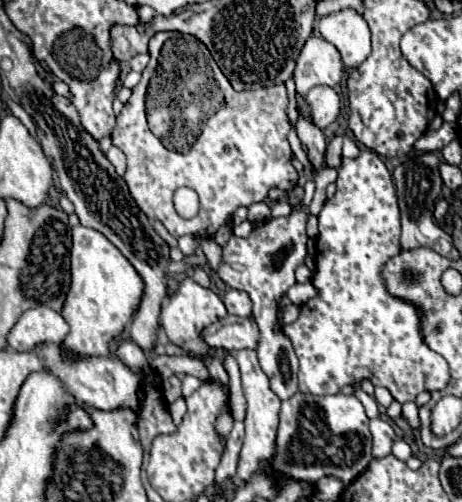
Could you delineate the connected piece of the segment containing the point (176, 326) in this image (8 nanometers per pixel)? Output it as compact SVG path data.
M187 277L185 281L179 283L175 295L169 297L169 303L163 307L163 311L161 311L161 325L163 325L163 331L165 331L165 335L169 337L169 341L173 345L181 347L185 353L189 353L195 359L201 359L207 365L211 361L211 357L207 355L211 347L203 341L201 331L205 327L209 327L211 323L223 319L223 317L227 317L227 309L223 305L223 301L211 289L203 289L193 279Z

